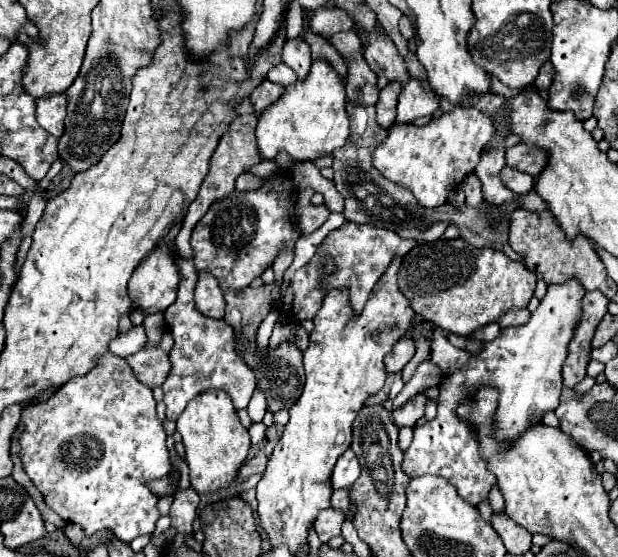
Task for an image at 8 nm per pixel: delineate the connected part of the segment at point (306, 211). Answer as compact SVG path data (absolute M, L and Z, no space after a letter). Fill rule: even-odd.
M301 191L297 197L297 219L299 219L299 229L303 237L317 231L329 217L329 211L325 207L311 205L311 195L313 191Z

